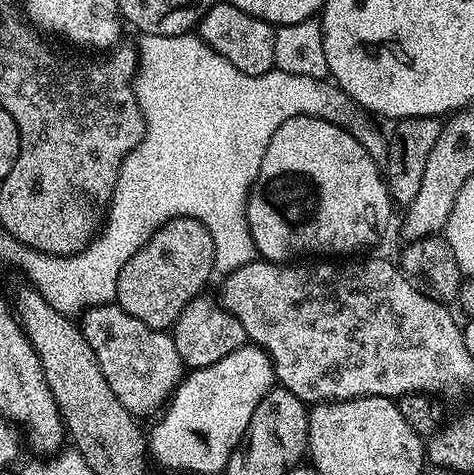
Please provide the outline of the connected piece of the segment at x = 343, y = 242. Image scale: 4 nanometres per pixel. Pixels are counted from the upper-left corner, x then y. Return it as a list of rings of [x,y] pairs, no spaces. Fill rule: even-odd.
[[[307,114],[286,118],[286,122],[274,130],[258,178],[248,194],[248,225],[254,246],[263,259],[273,262],[324,258],[327,252],[360,252],[383,238],[392,220],[392,211],[394,205],[381,165],[370,158],[349,129],[321,116]]]

